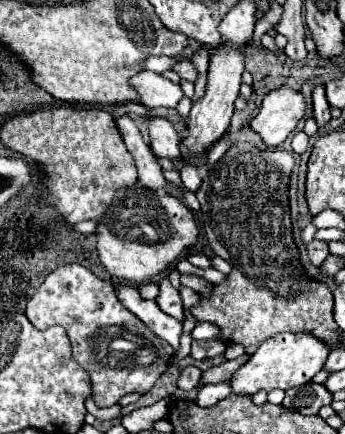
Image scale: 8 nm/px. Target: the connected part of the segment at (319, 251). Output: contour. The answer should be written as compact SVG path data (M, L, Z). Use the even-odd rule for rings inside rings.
M313 239L311 243L307 243L307 251L309 251L309 259L313 261L313 265L321 265L325 261L325 257L329 255L329 247L325 241L317 241Z

